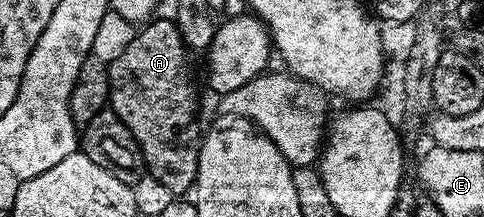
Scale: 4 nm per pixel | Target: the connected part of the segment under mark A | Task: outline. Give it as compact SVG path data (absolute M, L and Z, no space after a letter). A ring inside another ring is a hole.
M156 17L135 32L117 60L107 64L110 109L134 133L147 174L166 185L173 197L187 196L195 188L202 142L188 55L175 22Z

